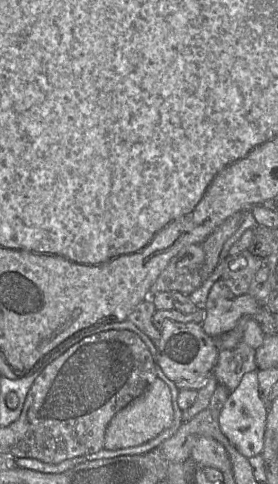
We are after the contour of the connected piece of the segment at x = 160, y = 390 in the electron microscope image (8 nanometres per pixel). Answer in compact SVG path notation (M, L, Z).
M157 377L139 397L111 419L105 432L104 448L117 450L144 444L169 428L173 420L174 410L170 389Z

